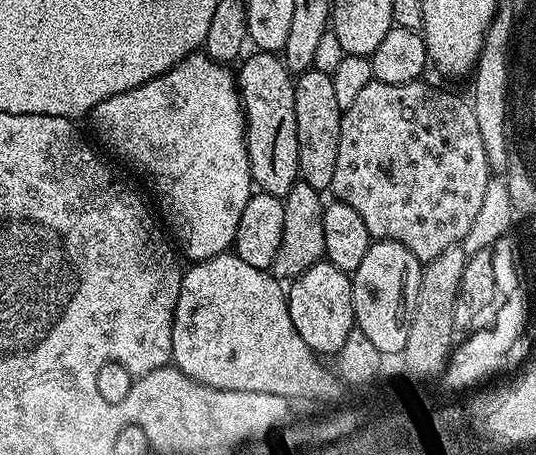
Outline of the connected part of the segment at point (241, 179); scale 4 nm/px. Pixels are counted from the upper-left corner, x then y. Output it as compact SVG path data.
M206 53L187 55L164 75L98 103L91 110L89 122L96 137L109 150L124 155L141 174L147 175L156 191L158 214L173 239L175 234L174 242L184 256L198 261L232 250L241 213L245 213L245 205L253 194L253 184L239 84L230 66L215 62Z

